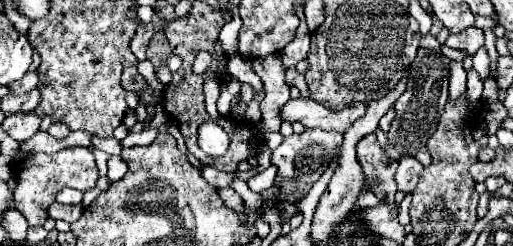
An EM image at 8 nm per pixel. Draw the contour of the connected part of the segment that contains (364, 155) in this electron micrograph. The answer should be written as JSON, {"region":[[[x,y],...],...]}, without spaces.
{"region":[[[369,133],[357,143],[357,159],[363,167],[363,173],[367,177],[379,179],[379,187],[375,187],[375,195],[383,199],[385,203],[393,203],[393,197],[397,193],[397,183],[395,183],[395,171],[397,171],[397,161],[383,155],[383,149],[377,143],[377,135]]]}

